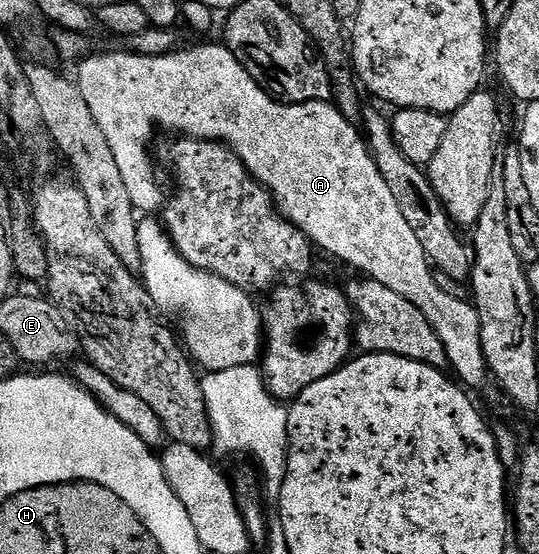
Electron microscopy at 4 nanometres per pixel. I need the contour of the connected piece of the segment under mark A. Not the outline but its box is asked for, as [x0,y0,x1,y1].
[77,45,489,388]

